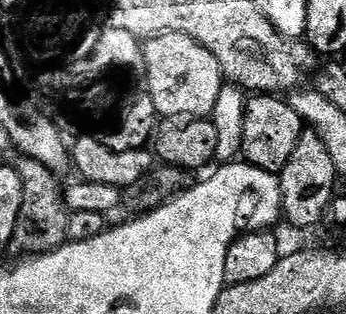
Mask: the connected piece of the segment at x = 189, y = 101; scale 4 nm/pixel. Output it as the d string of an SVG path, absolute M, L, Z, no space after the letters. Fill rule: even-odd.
M184 33L155 35L145 40L146 70L144 83L147 83L148 94L156 101L159 116L170 121L187 119L204 119L213 116L216 109L216 97L220 97L220 89L224 85L224 76L220 61L204 49L192 37Z

